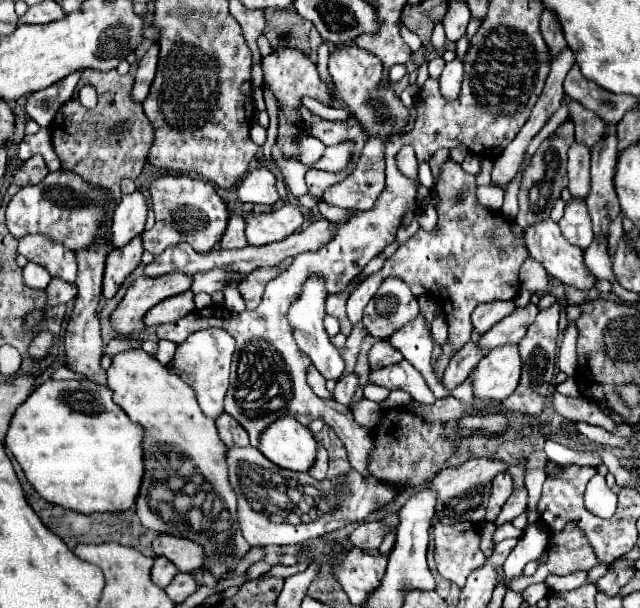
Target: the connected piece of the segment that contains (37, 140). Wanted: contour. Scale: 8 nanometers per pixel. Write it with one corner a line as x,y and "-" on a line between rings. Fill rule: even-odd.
41,129
35,135
25,135
23,141
19,143
19,157
23,161
27,161
29,157
41,153
49,171
57,171
61,167
59,157
55,157
55,149
51,143
51,131
49,129

